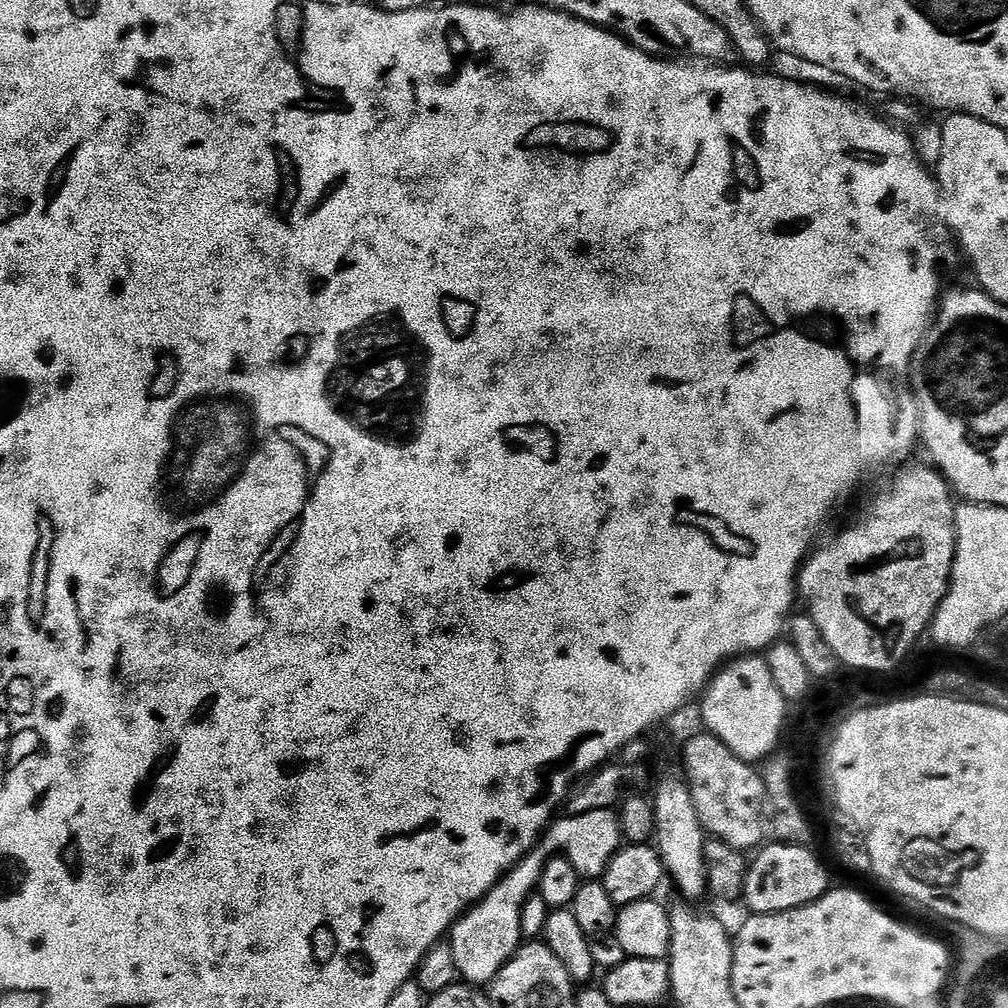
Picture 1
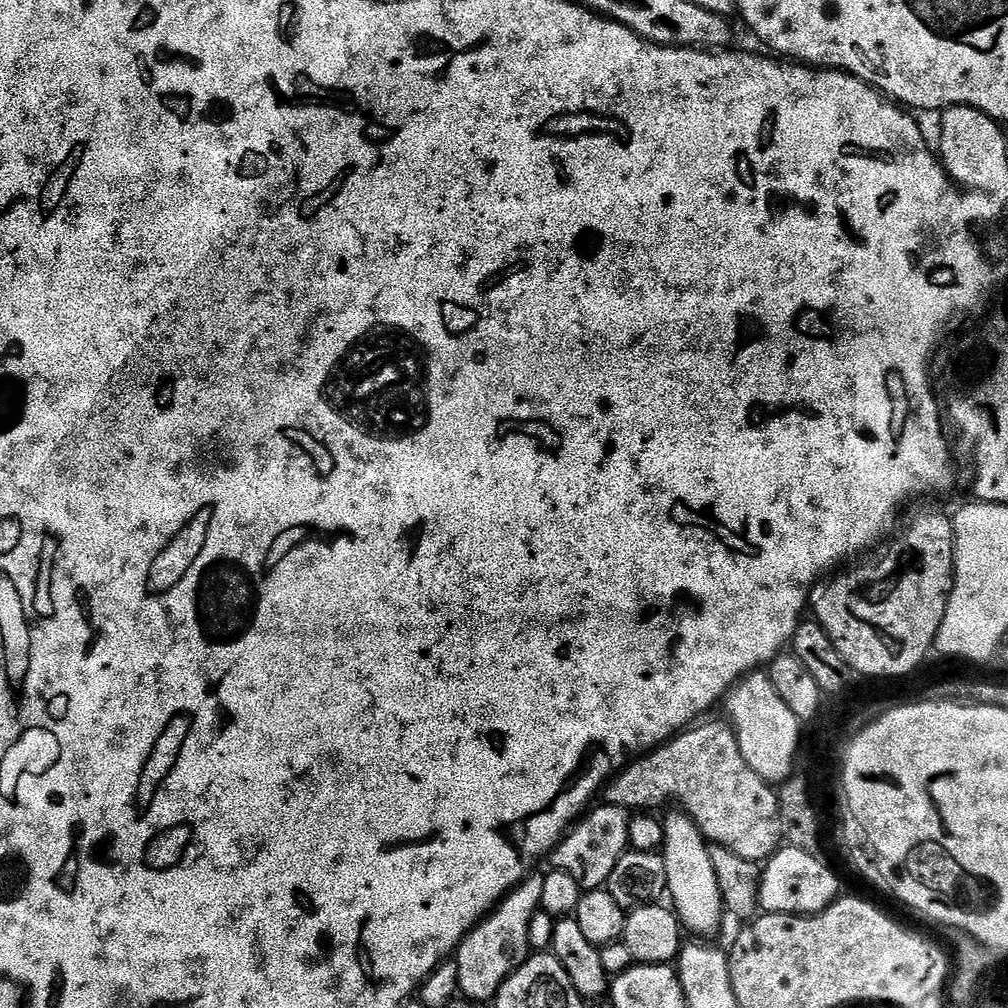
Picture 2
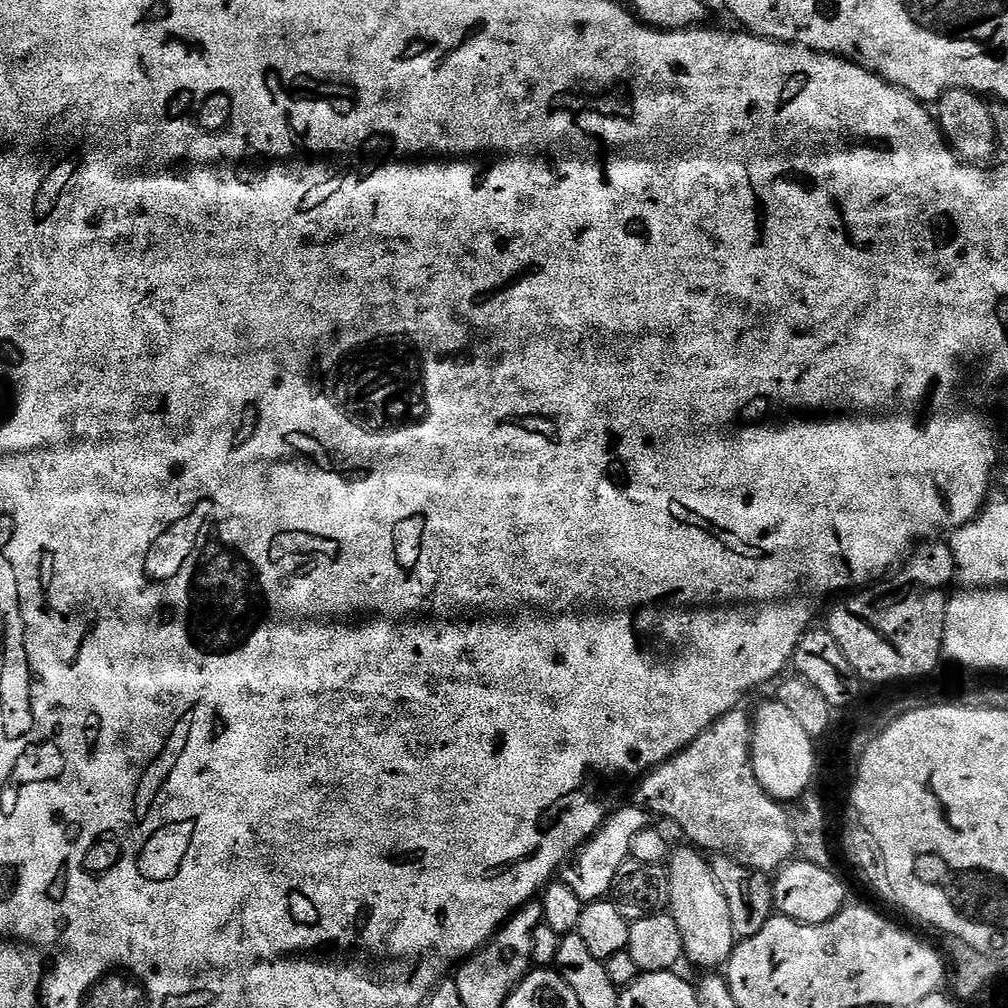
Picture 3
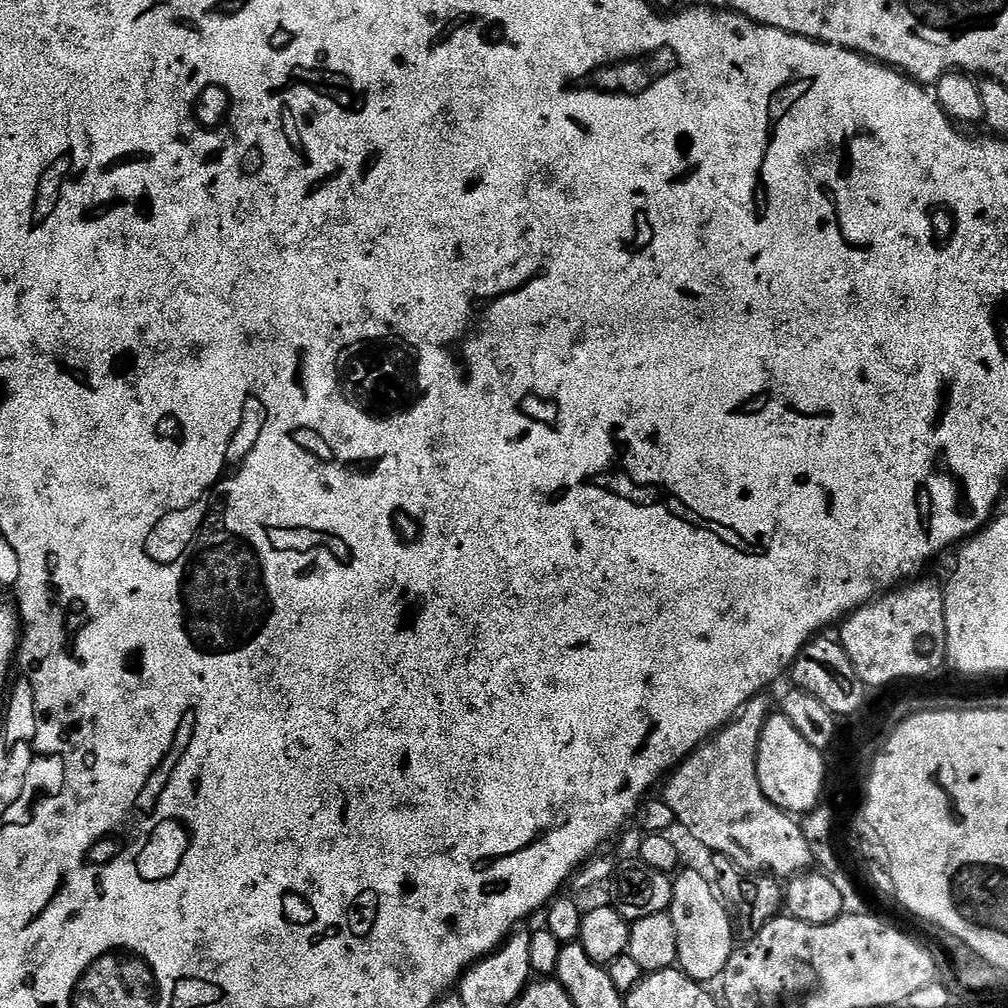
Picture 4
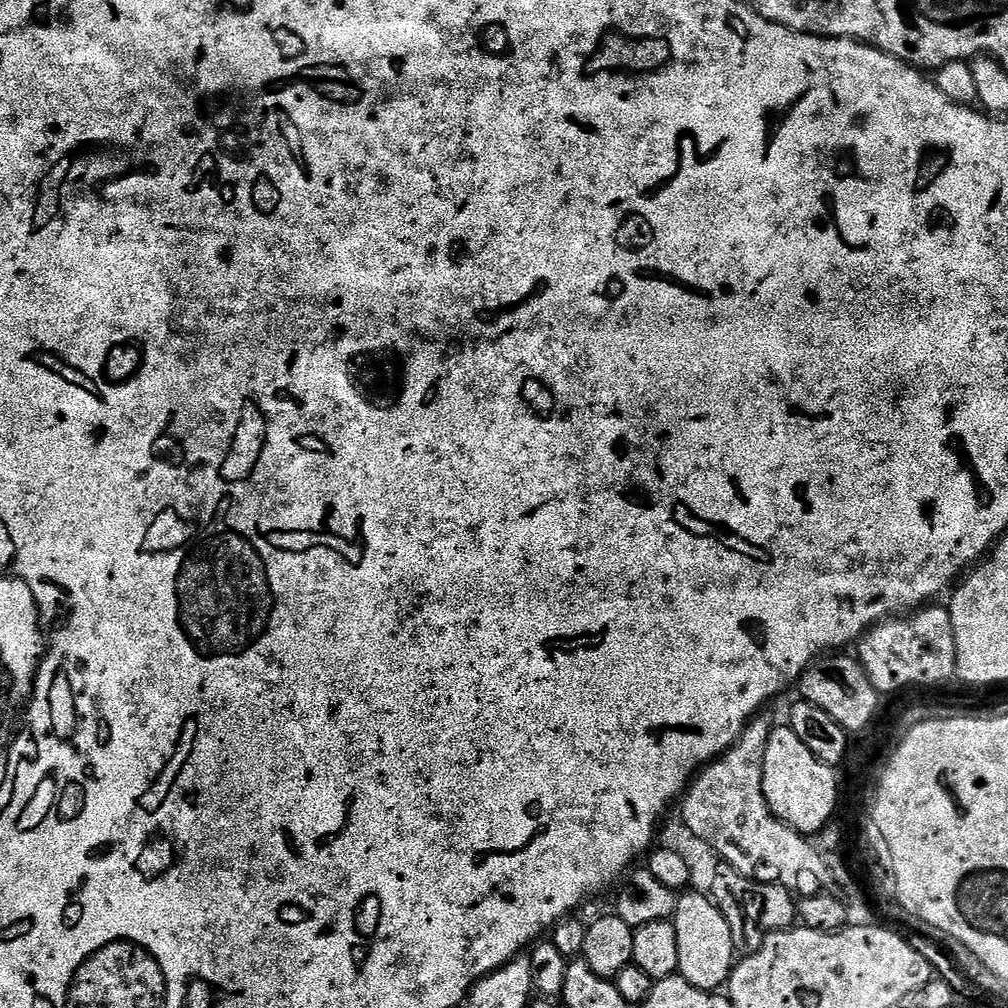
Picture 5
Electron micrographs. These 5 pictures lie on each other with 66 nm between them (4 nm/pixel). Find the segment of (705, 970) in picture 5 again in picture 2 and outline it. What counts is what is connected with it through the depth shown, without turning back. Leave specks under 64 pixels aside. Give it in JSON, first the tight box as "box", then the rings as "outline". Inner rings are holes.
{"box":[662,810,726,938],"outline":[[[675,810],[663,817],[664,847],[662,855],[668,875],[667,895],[681,925],[693,932],[696,938],[712,938],[720,928],[720,919],[726,916],[723,899],[720,896],[718,878],[711,862],[708,840],[700,832],[695,822],[683,810]]]}

